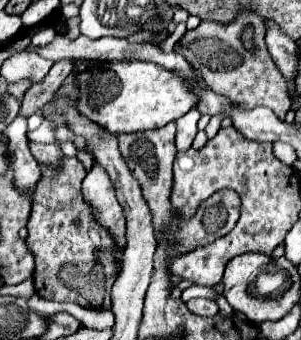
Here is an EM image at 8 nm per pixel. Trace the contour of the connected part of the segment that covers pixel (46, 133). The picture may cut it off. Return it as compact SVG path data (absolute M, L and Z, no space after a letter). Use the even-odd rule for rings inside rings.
M43 120L43 124L41 124L37 130L29 130L29 132L27 132L27 138L29 138L31 142L41 142L41 144L51 144L51 142L55 142L55 134L53 134L53 130L51 130L51 126L49 126L47 120Z

